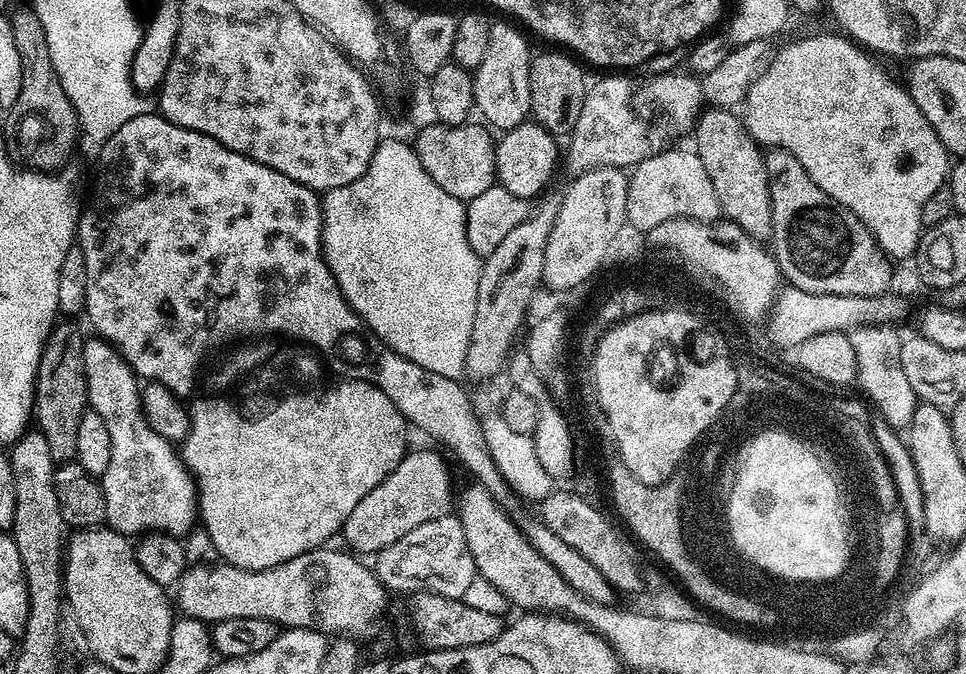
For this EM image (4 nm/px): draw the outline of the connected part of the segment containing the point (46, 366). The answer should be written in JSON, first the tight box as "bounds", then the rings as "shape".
{"bounds":[34,323,89,465],"shape":[[[57,323],[48,335],[46,346],[42,350],[42,358],[38,362],[36,375],[36,403],[34,405],[35,427],[44,435],[50,446],[50,454],[57,465],[76,460],[78,454],[78,422],[82,422],[82,414],[89,411],[88,391],[86,390],[86,370],[82,362],[82,350],[86,336],[72,324]]]}

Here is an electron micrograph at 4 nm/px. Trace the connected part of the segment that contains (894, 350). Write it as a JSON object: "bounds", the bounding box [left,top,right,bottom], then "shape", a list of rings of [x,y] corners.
{"bounds":[847,324,918,430],"shape":[[[867,324],[851,328],[847,332],[850,338],[850,346],[854,346],[854,358],[856,359],[856,378],[855,383],[860,384],[862,391],[868,395],[868,400],[873,404],[875,411],[885,419],[889,425],[897,430],[907,429],[910,418],[914,418],[914,410],[918,403],[914,389],[910,386],[906,378],[906,370],[902,370],[902,339],[901,333],[896,333],[897,329],[891,324]]]}

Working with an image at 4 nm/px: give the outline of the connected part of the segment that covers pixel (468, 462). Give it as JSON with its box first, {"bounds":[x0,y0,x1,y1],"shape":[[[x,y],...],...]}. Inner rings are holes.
{"bounds":[374,346,514,506],"shape":[[[380,346],[377,349],[374,383],[380,387],[382,394],[386,394],[386,398],[390,398],[394,406],[398,406],[405,421],[415,431],[417,428],[418,431],[425,432],[432,439],[445,444],[464,463],[465,470],[472,475],[471,479],[475,483],[482,485],[500,505],[508,506],[508,503],[514,500],[514,493],[506,478],[496,468],[496,459],[486,446],[485,425],[482,420],[480,424],[475,410],[472,409],[472,400],[459,388],[461,385],[445,376],[436,376],[432,372],[422,370],[418,362],[410,362],[388,348]]]}

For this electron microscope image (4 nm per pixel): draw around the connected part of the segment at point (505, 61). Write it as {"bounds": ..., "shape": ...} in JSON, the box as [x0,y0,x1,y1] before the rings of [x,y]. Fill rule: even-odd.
{"bounds":[472,23,532,130],"shape":[[[490,23],[490,38],[486,46],[486,58],[482,58],[480,65],[474,69],[472,78],[474,98],[476,99],[475,111],[481,112],[485,116],[483,119],[493,129],[500,128],[499,130],[516,128],[519,124],[525,123],[532,110],[530,74],[528,73],[530,63],[529,37],[515,23],[504,23],[508,24]]]}

